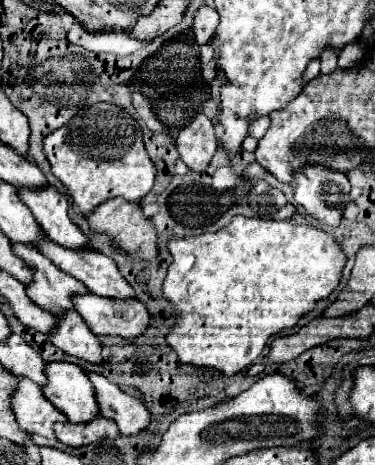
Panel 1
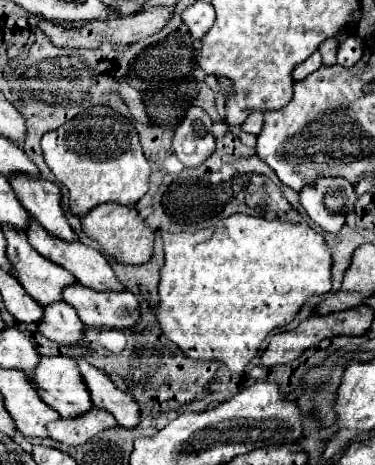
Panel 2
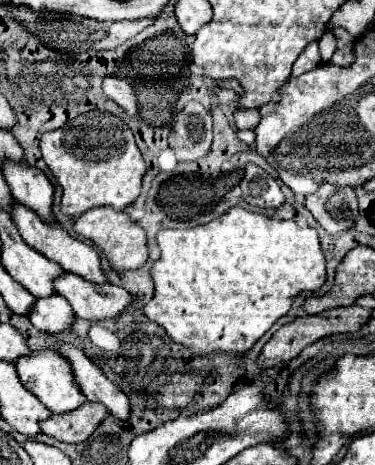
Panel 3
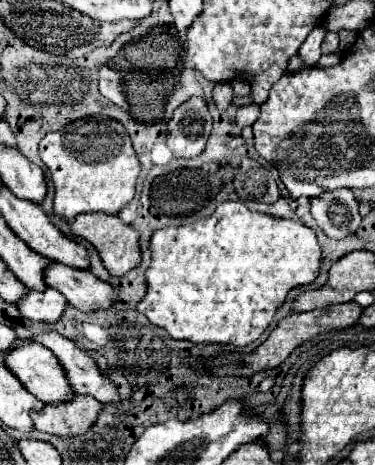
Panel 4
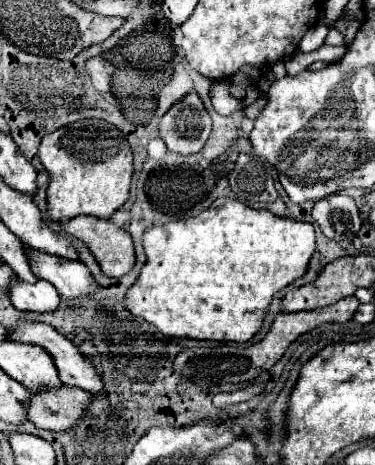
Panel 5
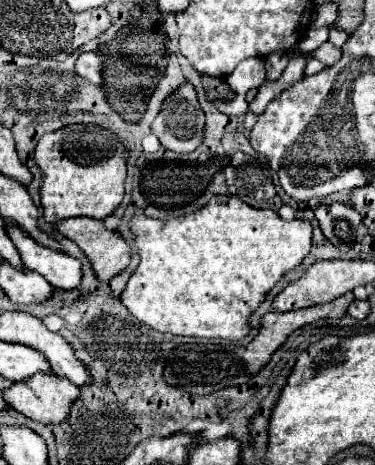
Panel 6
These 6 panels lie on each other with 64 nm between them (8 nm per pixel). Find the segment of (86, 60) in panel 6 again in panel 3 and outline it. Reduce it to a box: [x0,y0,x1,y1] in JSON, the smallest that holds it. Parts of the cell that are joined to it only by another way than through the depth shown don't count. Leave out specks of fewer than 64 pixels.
[102,76,138,116]

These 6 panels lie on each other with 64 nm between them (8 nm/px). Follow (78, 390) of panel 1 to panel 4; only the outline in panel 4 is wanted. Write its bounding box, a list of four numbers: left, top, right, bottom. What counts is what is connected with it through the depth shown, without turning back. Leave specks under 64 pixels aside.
[2,342,72,404]

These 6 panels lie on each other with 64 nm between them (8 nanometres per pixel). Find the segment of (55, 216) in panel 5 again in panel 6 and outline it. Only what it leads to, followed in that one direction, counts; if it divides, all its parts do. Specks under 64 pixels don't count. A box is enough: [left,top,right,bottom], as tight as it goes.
[34,124,128,224]

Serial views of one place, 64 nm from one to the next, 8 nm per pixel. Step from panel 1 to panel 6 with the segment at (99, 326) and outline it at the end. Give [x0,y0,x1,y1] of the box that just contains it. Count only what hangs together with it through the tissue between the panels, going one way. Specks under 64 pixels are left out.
[4,224,82,290]

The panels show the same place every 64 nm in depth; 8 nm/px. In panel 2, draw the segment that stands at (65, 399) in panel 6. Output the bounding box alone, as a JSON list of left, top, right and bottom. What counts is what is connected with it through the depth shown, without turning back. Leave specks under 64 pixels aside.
[48,408,116,446]

